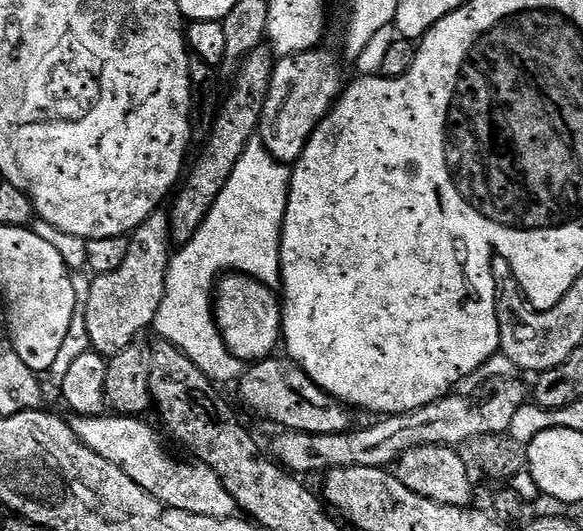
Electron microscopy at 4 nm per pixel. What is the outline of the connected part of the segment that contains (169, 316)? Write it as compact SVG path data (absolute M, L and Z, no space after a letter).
M254 138L244 149L240 161L236 161L236 169L232 169L232 177L228 177L228 185L220 189L220 197L216 197L216 205L208 213L208 217L200 225L200 229L186 243L181 244L171 254L166 284L164 285L164 301L160 301L160 309L154 318L153 330L158 331L159 340L170 343L184 352L189 359L214 384L237 384L248 366L245 359L236 357L225 345L218 323L214 319L214 297L216 284L224 273L247 275L260 281L268 288L274 289L282 282L282 226L288 209L288 193L290 192L291 168L278 163L262 146L261 138Z

